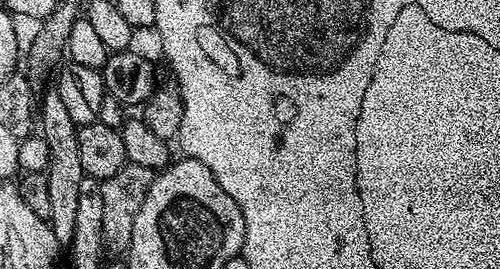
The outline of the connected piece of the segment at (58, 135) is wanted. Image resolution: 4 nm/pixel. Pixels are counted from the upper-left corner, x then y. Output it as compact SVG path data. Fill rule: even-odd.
M54 88L48 90L48 95L44 98L44 107L39 107L38 130L46 144L50 144L50 160L46 171L46 188L50 191L50 216L47 221L58 242L68 244L72 241L74 212L78 212L82 180L86 175L78 153L78 127L74 120L70 120L70 112L66 112L66 103Z

